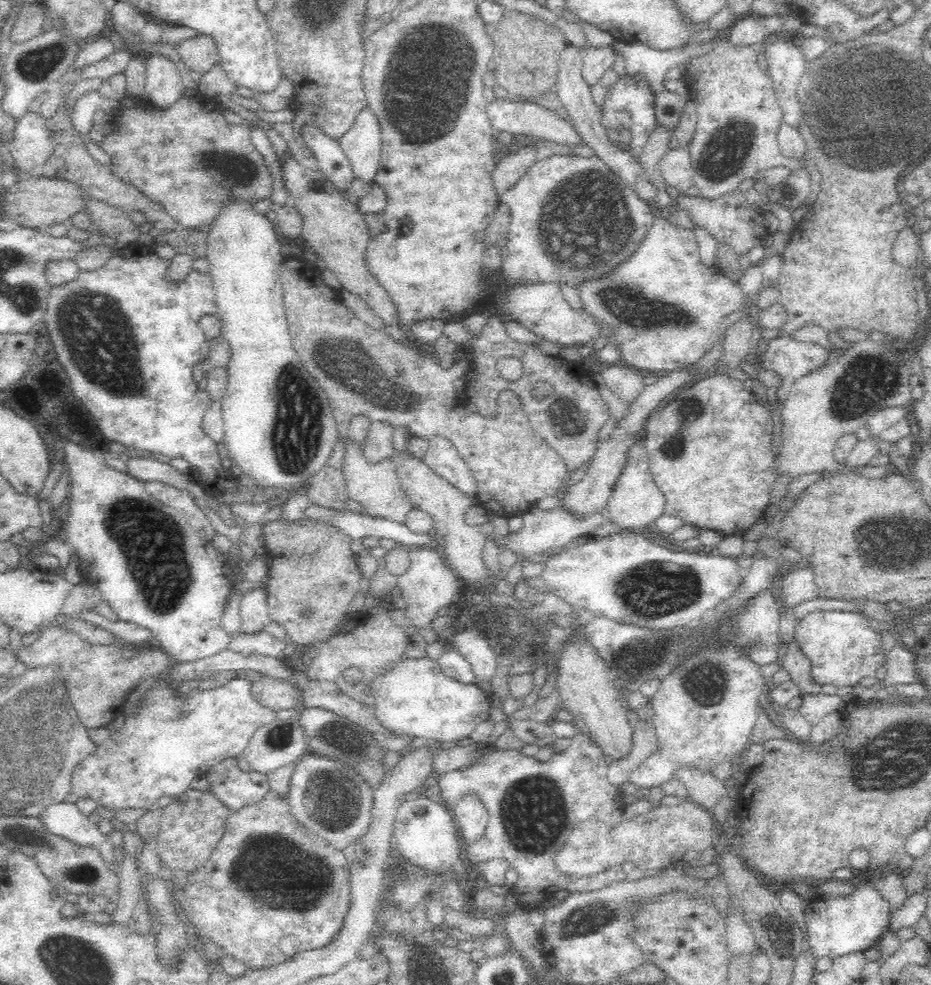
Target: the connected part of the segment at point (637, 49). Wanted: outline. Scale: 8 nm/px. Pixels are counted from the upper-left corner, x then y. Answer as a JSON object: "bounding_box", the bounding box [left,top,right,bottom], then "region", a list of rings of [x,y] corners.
{"bounding_box":[612,40,714,92],"region":[[[622,40],[612,42],[614,50],[618,50],[618,54],[622,54],[626,60],[626,74],[634,76],[642,72],[650,82],[650,86],[654,88],[654,92],[664,88],[664,80],[670,70],[686,66],[690,56],[710,50],[712,44],[714,40],[692,46],[684,44],[676,50],[654,50],[642,42],[622,42]]]}

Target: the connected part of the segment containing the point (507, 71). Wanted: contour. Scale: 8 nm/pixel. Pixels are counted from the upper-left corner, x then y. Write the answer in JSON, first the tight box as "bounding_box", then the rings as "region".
{"bounding_box":[488,8,568,100],"region":[[[504,8],[504,18],[498,24],[488,24],[488,34],[496,44],[496,56],[490,62],[488,72],[496,76],[498,86],[526,100],[546,96],[548,90],[554,90],[560,58],[568,48],[568,40],[558,28],[520,14],[514,8]]]}

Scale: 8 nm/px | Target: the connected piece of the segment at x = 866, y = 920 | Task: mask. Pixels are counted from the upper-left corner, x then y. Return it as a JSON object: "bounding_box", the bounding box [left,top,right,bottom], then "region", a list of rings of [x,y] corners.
{"bounding_box":[806,878,892,960],"region":[[[864,878],[860,884],[854,886],[854,892],[850,896],[816,896],[816,908],[806,910],[806,926],[808,926],[808,938],[814,956],[820,960],[824,956],[828,958],[840,958],[854,952],[864,952],[874,946],[882,934],[890,928],[890,916],[892,906],[882,898],[882,894]]]}

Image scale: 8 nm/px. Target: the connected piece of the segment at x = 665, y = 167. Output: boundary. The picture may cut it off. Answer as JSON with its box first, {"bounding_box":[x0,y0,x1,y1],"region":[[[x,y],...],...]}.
{"bounding_box":[660,148,694,192],"region":[[[674,148],[660,160],[660,172],[664,180],[678,188],[680,192],[686,192],[694,186],[694,164],[688,148]]]}

